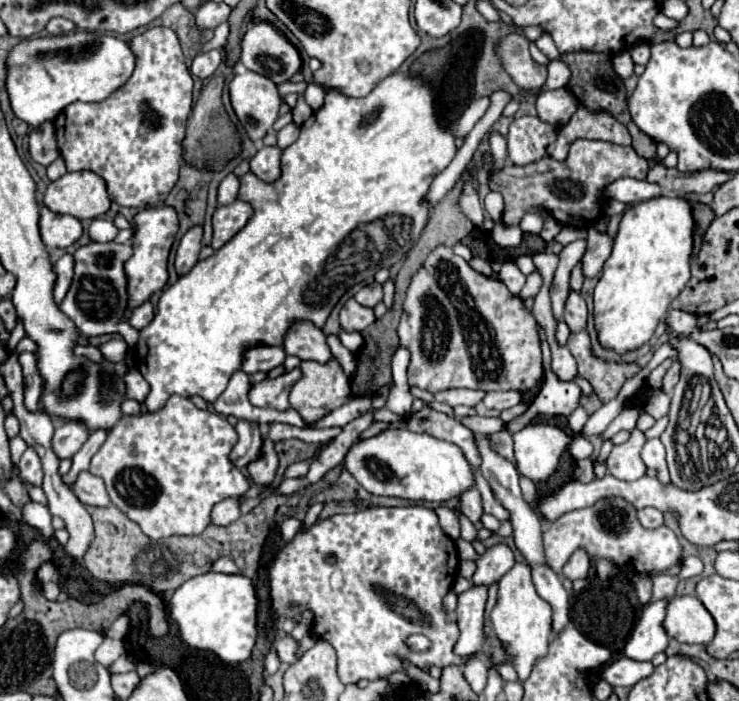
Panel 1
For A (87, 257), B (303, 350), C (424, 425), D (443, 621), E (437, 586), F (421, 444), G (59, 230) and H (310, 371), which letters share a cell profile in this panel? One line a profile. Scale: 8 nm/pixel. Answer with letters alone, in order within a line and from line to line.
A
B
C
D E
F
G
H

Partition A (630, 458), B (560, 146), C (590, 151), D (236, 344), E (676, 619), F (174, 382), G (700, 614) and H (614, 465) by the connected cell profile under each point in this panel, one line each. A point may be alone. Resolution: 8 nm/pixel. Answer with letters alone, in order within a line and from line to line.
A H
B
C
D F
E G

